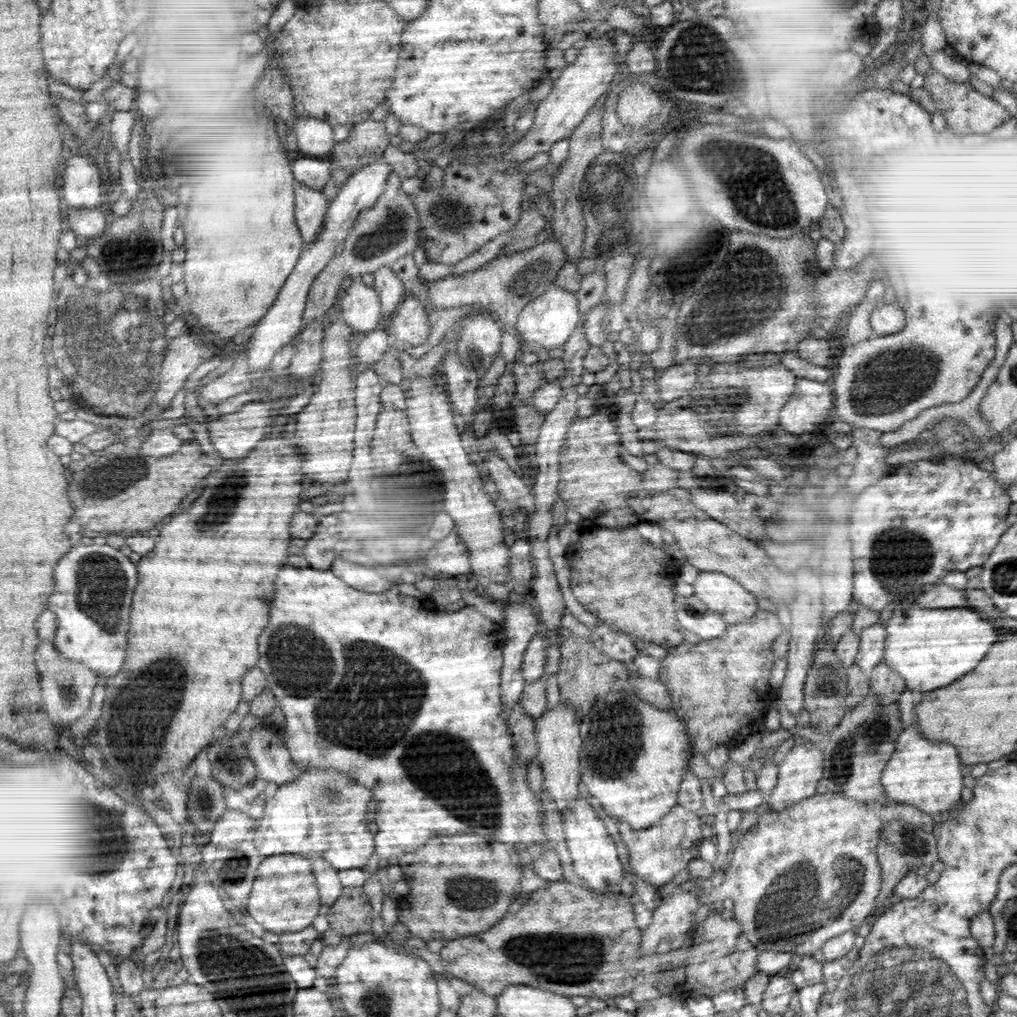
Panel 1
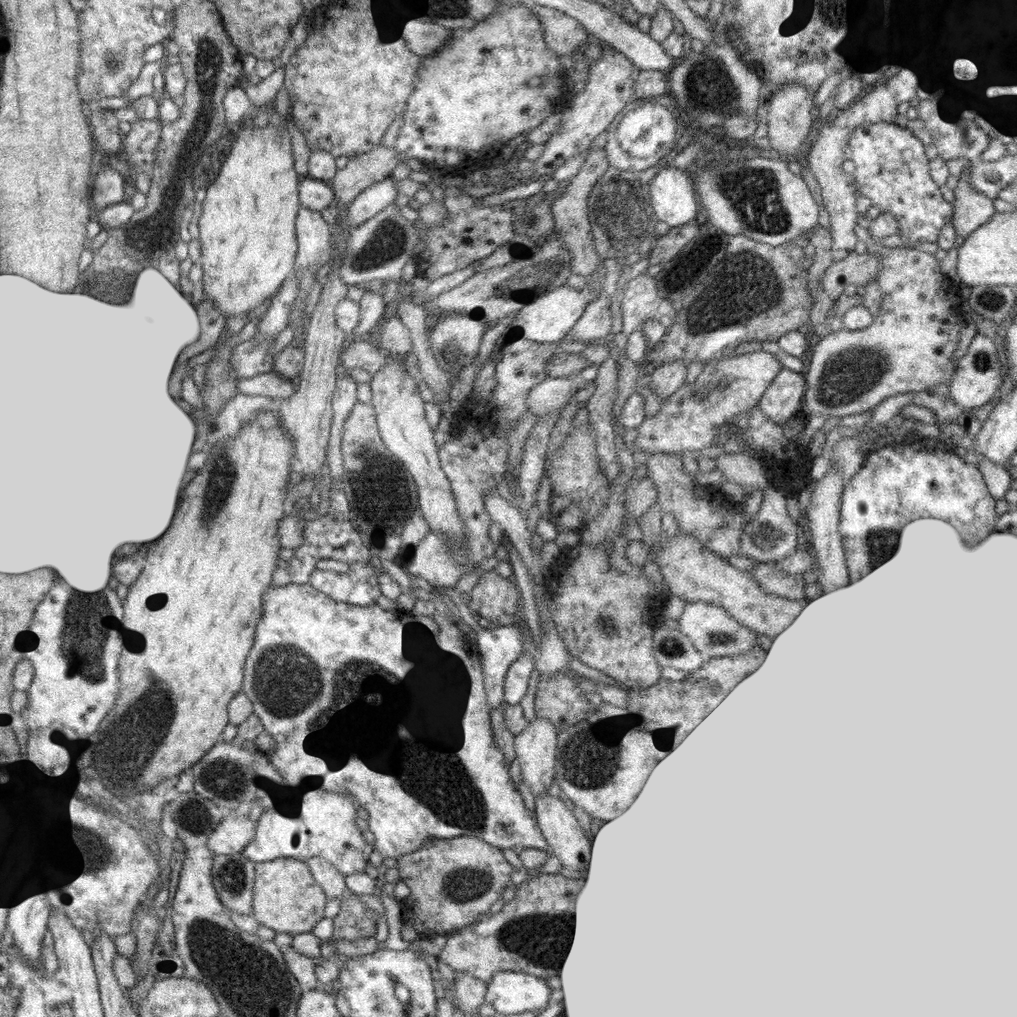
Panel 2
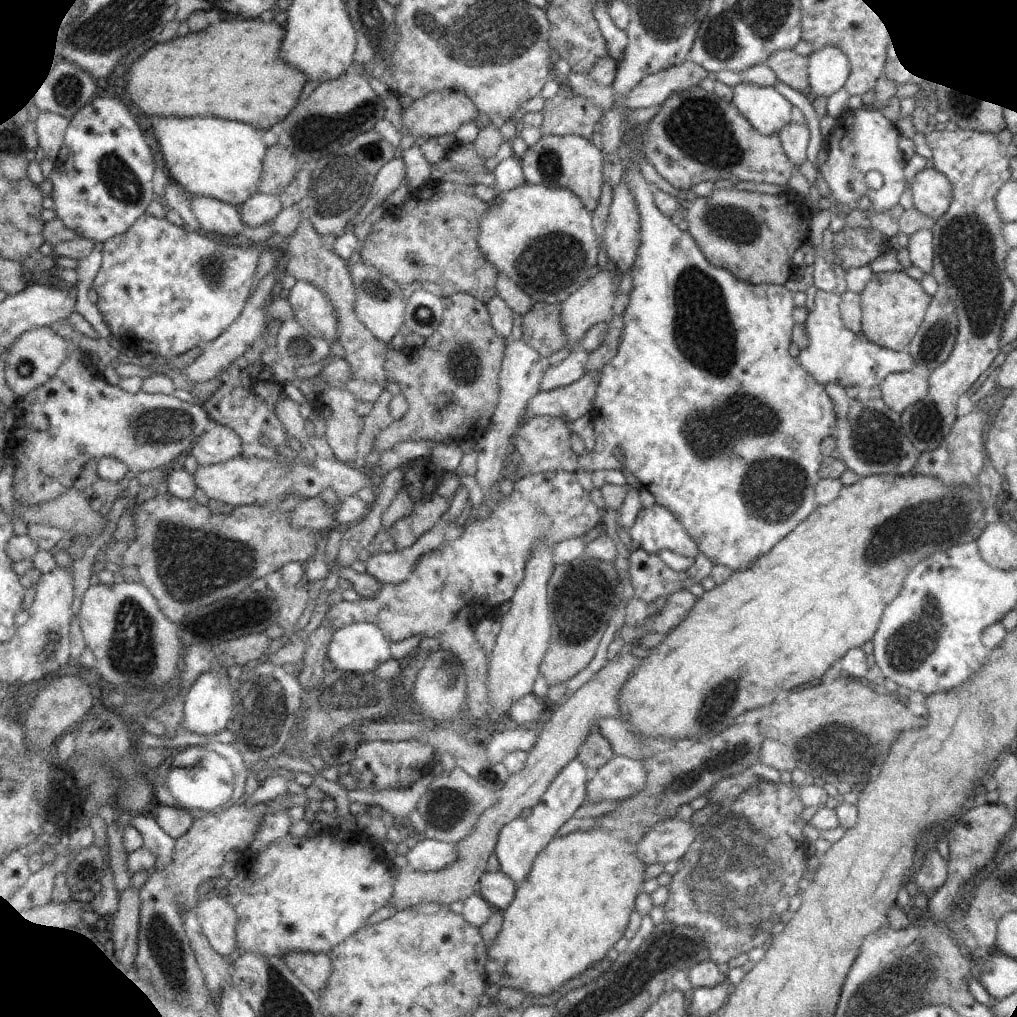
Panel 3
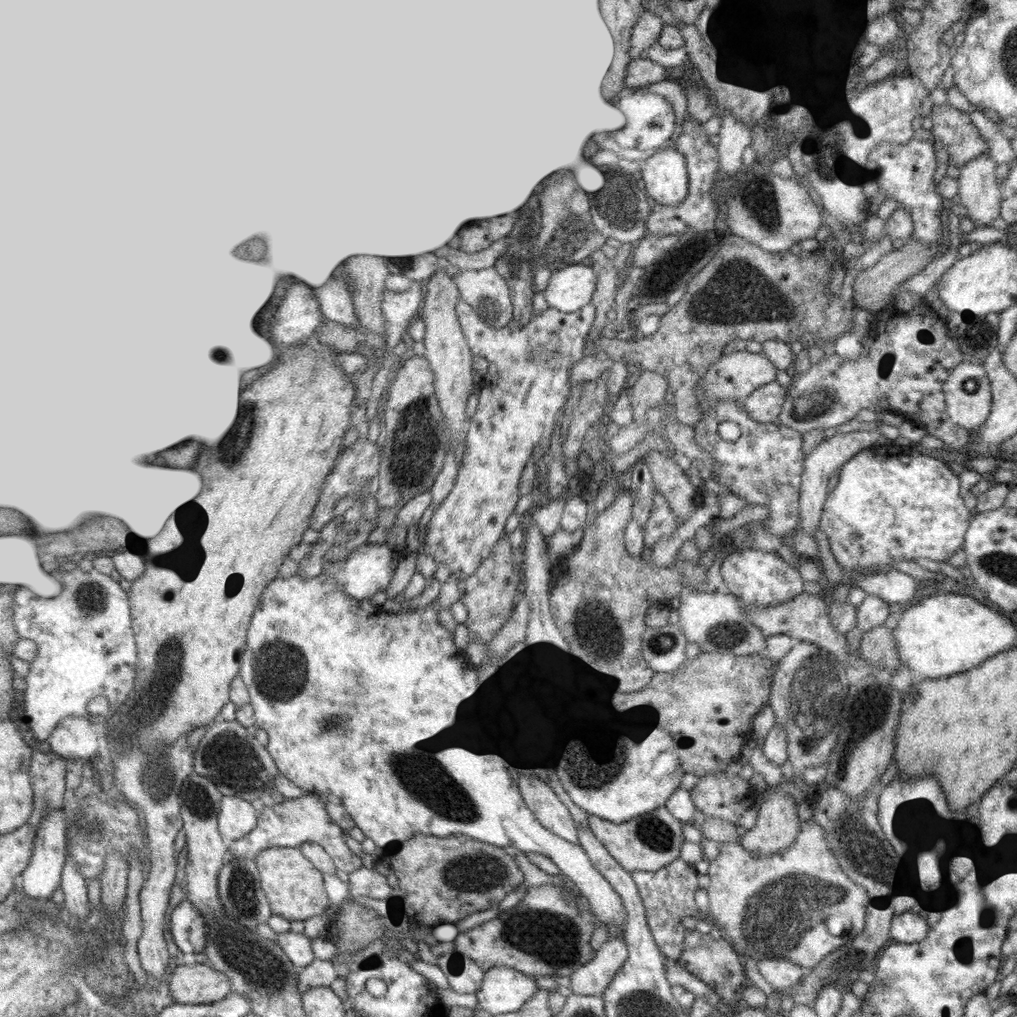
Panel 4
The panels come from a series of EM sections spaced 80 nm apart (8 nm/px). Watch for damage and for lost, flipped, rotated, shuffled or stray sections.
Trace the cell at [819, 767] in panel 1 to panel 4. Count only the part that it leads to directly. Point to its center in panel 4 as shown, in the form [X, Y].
[778, 823]

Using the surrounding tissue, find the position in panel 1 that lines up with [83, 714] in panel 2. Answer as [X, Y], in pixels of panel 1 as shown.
[101, 666]

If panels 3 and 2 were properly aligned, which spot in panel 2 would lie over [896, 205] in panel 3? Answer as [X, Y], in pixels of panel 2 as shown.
[342, 985]

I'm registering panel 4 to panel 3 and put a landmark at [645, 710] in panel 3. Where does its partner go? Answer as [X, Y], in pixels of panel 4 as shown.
[310, 398]

